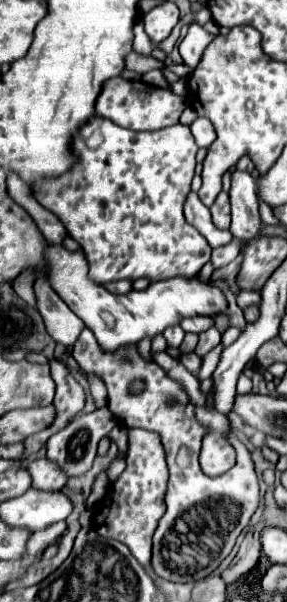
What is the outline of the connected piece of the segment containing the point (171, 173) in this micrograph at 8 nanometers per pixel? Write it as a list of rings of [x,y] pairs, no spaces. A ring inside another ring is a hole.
[[[93,116],[77,130],[71,150],[77,158],[77,162],[69,168],[71,172],[59,178],[37,180],[33,184],[33,196],[41,206],[57,214],[57,218],[65,224],[69,236],[79,242],[89,262],[89,278],[93,282],[107,284],[123,278],[149,278],[155,282],[175,276],[193,278],[201,272],[201,266],[211,258],[211,246],[183,216],[183,202],[191,190],[197,154],[197,144],[187,126],[175,124],[157,132],[133,132],[105,118],[97,122]],[[95,126],[101,128],[105,140],[99,148],[91,150],[85,146],[83,138],[89,138]]]

